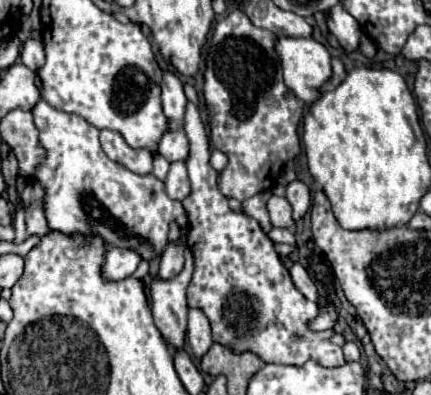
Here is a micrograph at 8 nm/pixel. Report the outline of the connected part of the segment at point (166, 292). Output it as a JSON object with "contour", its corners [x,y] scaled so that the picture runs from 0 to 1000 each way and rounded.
{"contour":[[[441,630],[429,633],[427,648],[425,686],[415,696],[394,711],[357,706],[348,732],[357,823],[367,828],[385,868],[408,889],[427,878],[432,858],[432,803],[436,803],[432,727],[450,686],[450,651]]]}

